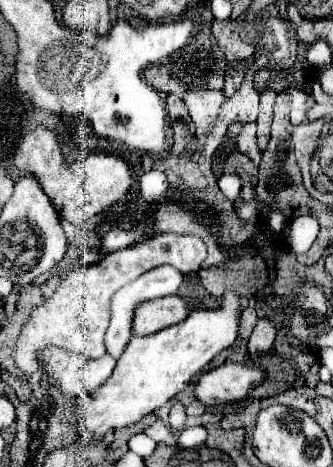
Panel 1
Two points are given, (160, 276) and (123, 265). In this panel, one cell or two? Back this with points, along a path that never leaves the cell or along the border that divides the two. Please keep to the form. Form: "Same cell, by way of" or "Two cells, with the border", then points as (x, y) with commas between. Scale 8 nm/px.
Two cells, with the border (105, 343), (104, 336), (110, 323), (110, 302), (112, 296), (121, 287), (132, 283), (147, 271), (166, 264), (178, 268), (183, 275)

